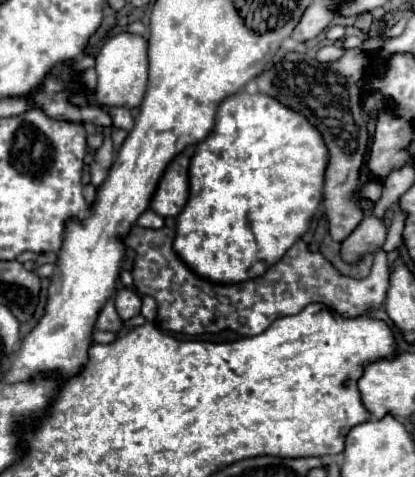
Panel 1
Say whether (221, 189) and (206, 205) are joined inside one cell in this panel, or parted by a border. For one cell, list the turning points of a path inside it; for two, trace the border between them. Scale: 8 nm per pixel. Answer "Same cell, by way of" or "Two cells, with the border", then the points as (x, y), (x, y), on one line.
Same cell, by way of (217, 195), (209, 200)

